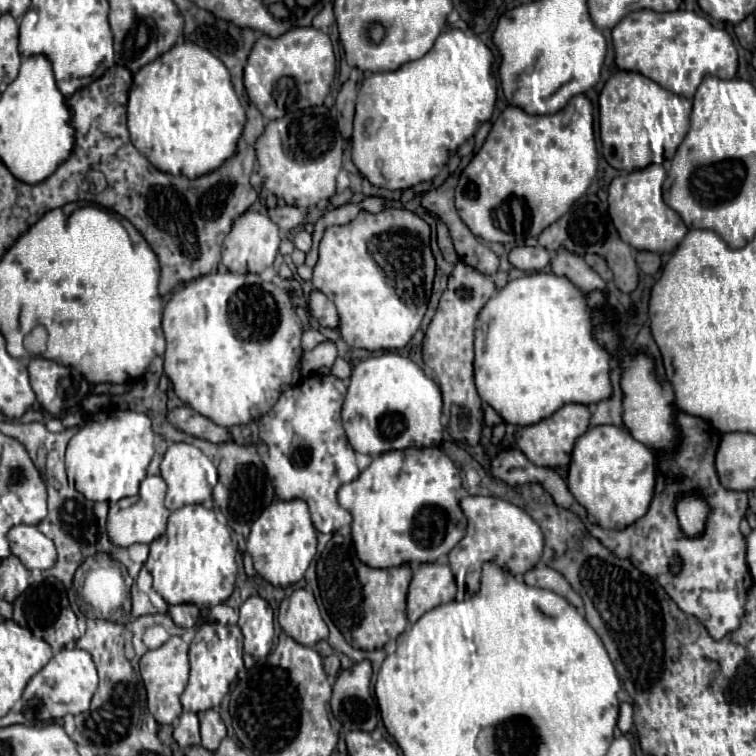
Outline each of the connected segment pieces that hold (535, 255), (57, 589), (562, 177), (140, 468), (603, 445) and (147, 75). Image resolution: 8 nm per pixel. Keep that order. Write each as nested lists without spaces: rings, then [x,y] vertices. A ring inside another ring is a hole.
[[[521,246],[521,248],[513,248],[511,254],[509,254],[509,262],[523,270],[523,272],[541,272],[543,268],[549,266],[549,252],[541,246]]]
[[[49,578],[39,586],[31,586],[27,592],[23,592],[13,602],[13,620],[17,620],[21,626],[27,626],[37,638],[43,638],[45,642],[49,642],[53,652],[59,652],[61,648],[65,648],[65,644],[75,642],[81,636],[77,628],[77,616],[71,610],[67,600],[67,592],[63,584],[55,578]]]
[[[585,94],[573,96],[561,112],[551,116],[529,116],[517,106],[507,106],[483,148],[459,176],[457,212],[467,228],[487,242],[523,244],[525,238],[537,238],[585,194],[597,164],[593,106]]]
[[[113,410],[91,418],[67,446],[65,462],[75,466],[75,488],[93,502],[117,502],[125,496],[137,496],[155,454],[155,436],[151,418],[143,412]]]
[[[595,426],[581,436],[571,452],[567,486],[577,502],[593,516],[601,528],[627,528],[639,520],[653,498],[655,460],[653,454],[633,440],[619,426]]]
[[[193,42],[173,46],[133,76],[127,126],[133,146],[161,172],[203,176],[235,154],[245,110],[235,96],[229,70],[213,53]]]

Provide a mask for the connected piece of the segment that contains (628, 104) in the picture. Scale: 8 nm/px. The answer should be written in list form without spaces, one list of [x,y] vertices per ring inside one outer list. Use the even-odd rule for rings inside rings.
[[[613,74],[605,82],[599,96],[599,126],[605,160],[621,172],[633,172],[635,168],[643,168],[643,164],[663,164],[665,160],[671,160],[689,130],[691,110],[690,100],[661,88],[657,82],[645,78],[643,74]],[[635,92],[641,94],[637,96]]]

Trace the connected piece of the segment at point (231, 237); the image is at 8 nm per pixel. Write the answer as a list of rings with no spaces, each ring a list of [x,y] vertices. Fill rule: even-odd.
[[[243,212],[235,222],[231,232],[225,236],[223,242],[223,264],[231,270],[231,272],[253,272],[253,274],[261,274],[265,268],[273,266],[273,260],[279,252],[279,228],[277,224],[273,224],[273,220],[269,220],[269,216],[261,214],[261,212]]]

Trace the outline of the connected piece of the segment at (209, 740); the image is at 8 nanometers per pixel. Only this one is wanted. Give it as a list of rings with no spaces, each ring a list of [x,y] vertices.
[[[215,710],[201,712],[199,720],[201,720],[201,744],[207,750],[215,752],[219,742],[227,736],[227,728],[225,728],[219,712],[215,712]]]

